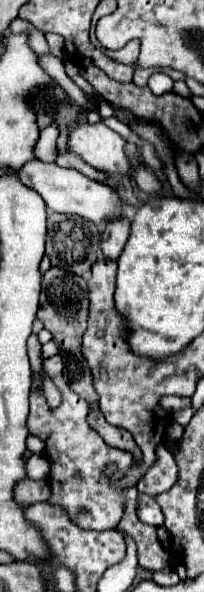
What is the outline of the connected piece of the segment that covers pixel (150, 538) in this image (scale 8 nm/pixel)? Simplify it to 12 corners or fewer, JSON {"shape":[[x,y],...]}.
{"shape":[[125,490],[127,508],[117,524],[137,544],[139,564],[151,572],[171,564],[157,528],[136,514],[138,491]]}

